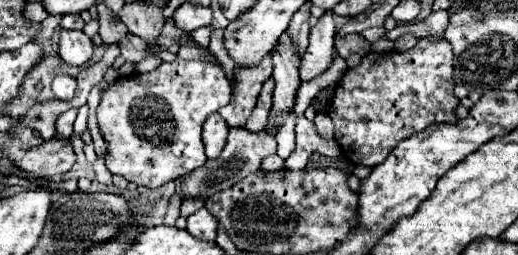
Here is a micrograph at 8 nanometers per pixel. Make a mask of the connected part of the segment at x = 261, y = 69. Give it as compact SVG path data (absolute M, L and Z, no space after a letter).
M271 54L263 58L263 62L255 68L235 68L235 90L231 102L219 110L229 128L245 128L251 110L255 108L255 100L261 92L263 82L271 76Z

